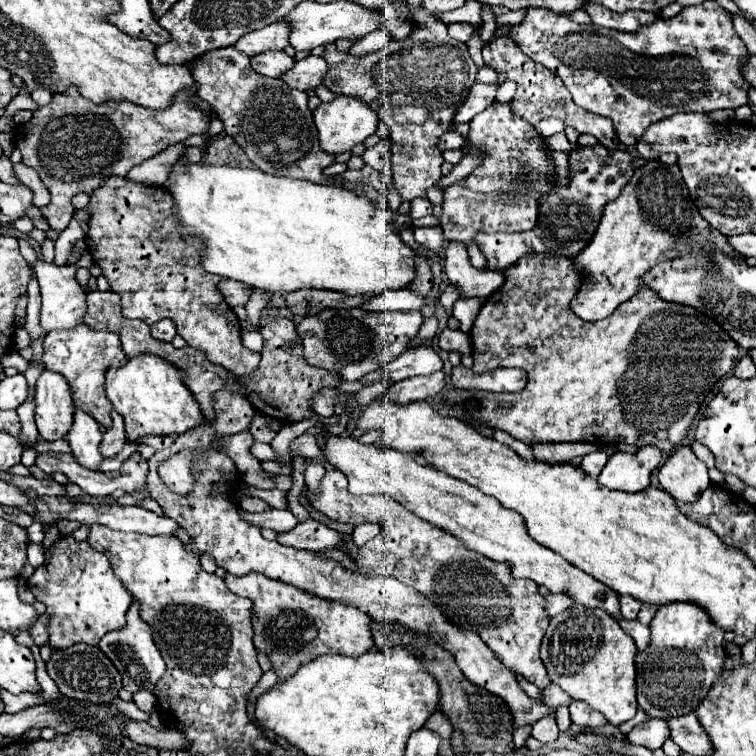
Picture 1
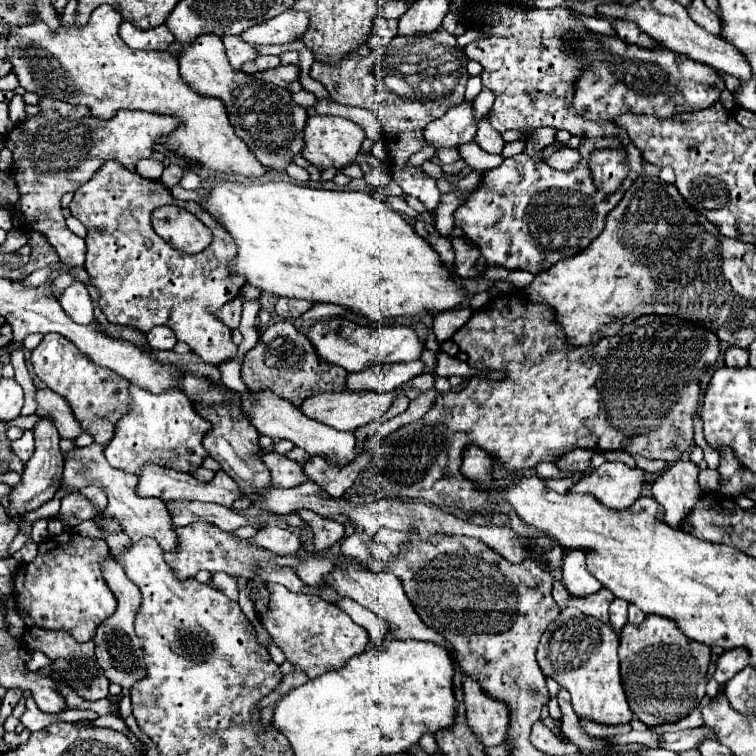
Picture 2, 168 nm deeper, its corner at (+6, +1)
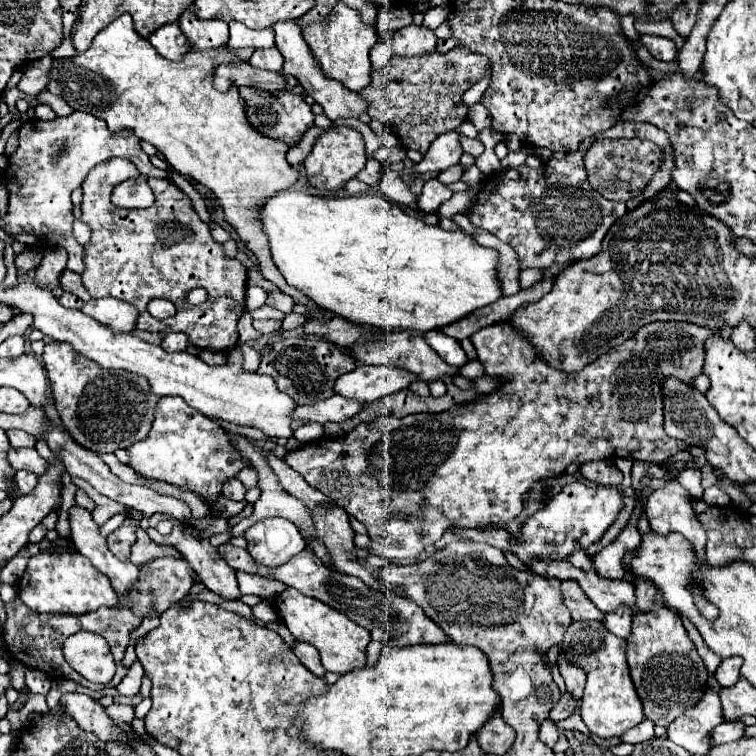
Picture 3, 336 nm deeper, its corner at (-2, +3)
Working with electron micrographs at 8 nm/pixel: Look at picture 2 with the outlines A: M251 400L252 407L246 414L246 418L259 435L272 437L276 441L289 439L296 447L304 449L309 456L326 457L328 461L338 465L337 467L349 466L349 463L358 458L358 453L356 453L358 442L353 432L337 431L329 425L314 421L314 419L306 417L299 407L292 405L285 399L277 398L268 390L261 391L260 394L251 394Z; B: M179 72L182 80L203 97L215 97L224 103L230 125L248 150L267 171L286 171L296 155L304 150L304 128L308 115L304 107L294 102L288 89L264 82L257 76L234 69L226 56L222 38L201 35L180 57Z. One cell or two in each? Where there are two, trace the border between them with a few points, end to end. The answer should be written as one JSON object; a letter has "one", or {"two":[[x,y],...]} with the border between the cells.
{"A":"one","B":"one"}

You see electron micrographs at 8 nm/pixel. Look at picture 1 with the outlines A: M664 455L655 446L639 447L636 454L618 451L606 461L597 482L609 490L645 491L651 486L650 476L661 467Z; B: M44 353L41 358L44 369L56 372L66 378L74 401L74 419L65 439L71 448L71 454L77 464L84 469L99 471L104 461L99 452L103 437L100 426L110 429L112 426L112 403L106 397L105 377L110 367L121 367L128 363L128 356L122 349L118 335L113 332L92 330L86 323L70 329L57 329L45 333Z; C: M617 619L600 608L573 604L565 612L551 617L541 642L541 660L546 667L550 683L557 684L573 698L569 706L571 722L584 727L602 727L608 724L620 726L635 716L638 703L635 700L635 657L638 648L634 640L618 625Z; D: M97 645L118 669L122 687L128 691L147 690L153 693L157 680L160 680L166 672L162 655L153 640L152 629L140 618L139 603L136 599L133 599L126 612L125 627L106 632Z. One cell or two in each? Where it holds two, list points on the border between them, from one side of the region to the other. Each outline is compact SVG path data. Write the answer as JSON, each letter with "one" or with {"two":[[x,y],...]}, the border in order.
{"A":"one","B":{"two":[[75,407],[83,409],[99,427]]},"C":{"two":[[573,701],[581,700],[597,710],[609,723]]},"D":"one"}

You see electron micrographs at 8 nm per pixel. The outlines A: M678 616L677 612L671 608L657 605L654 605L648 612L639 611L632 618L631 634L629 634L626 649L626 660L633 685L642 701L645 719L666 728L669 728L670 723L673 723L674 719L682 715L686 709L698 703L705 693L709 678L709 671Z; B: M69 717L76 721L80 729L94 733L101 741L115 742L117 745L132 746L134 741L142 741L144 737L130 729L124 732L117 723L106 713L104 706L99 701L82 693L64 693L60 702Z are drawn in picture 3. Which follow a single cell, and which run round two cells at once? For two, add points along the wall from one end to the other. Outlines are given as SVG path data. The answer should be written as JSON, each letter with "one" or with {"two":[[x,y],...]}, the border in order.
{"A":"one","B":"one"}

